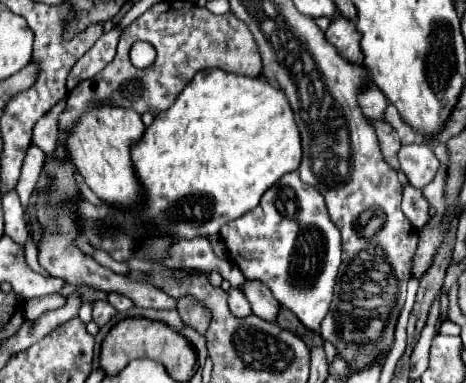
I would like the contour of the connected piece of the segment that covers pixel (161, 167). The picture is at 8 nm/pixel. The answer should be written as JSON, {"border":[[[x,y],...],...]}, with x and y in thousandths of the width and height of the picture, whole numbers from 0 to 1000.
{"border":[[[444,178],[397,225],[388,251],[358,292],[333,303],[328,324],[311,339],[307,360],[285,381],[285,428],[311,496],[311,538],[303,554],[264,554],[217,533],[212,543],[187,522],[165,527],[174,554],[178,611],[204,648],[238,663],[238,674],[277,674],[285,663],[285,632],[307,606],[358,606],[388,621],[418,621],[427,611],[453,616],[470,595],[526,554],[543,548],[560,512],[612,454],[633,449],[646,428],[650,386],[646,350],[633,324],[629,282],[616,272],[607,235],[569,219],[560,204],[509,198],[474,178]]]}

